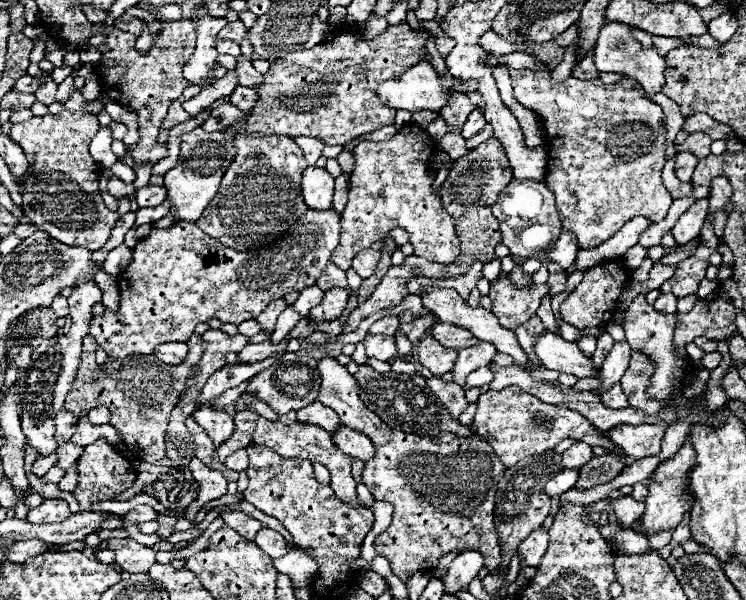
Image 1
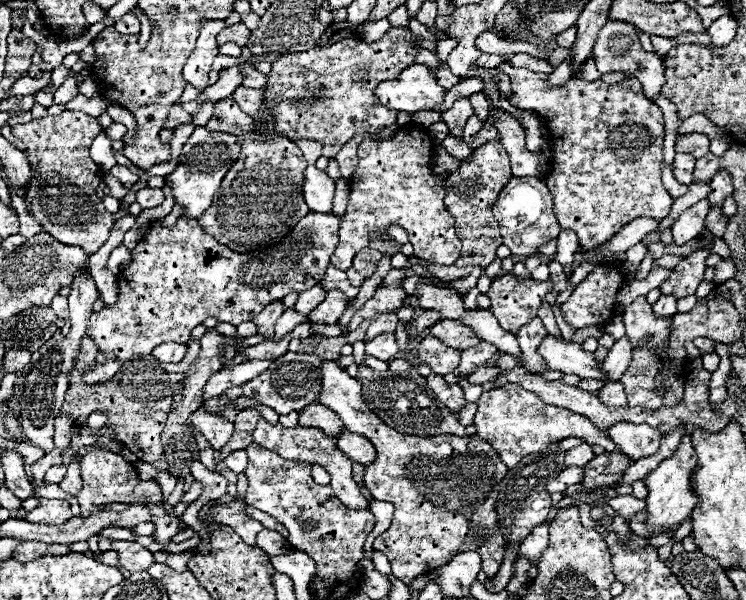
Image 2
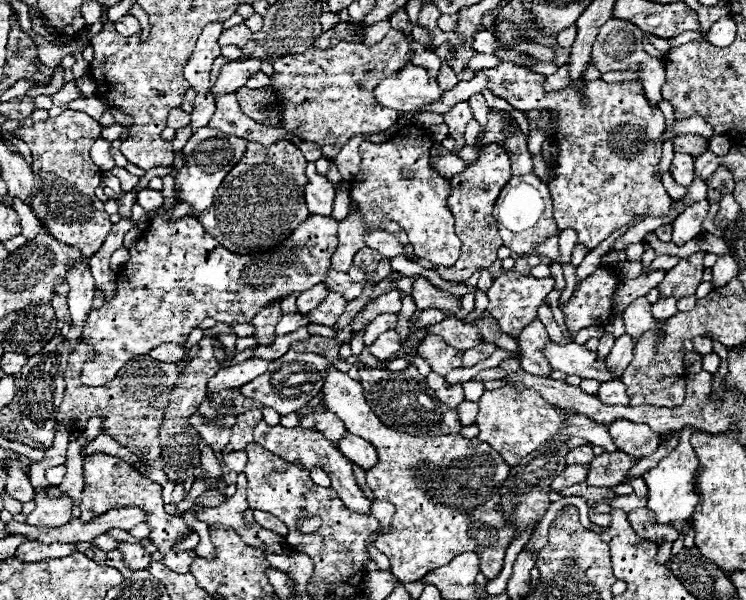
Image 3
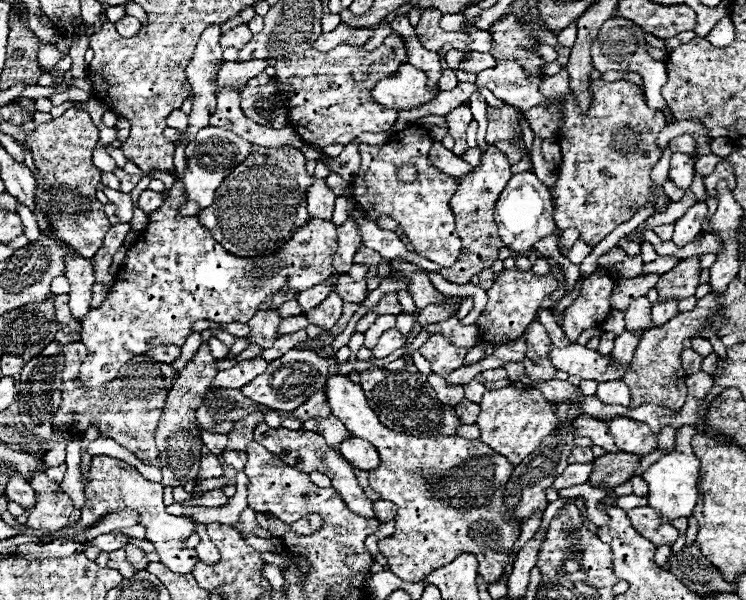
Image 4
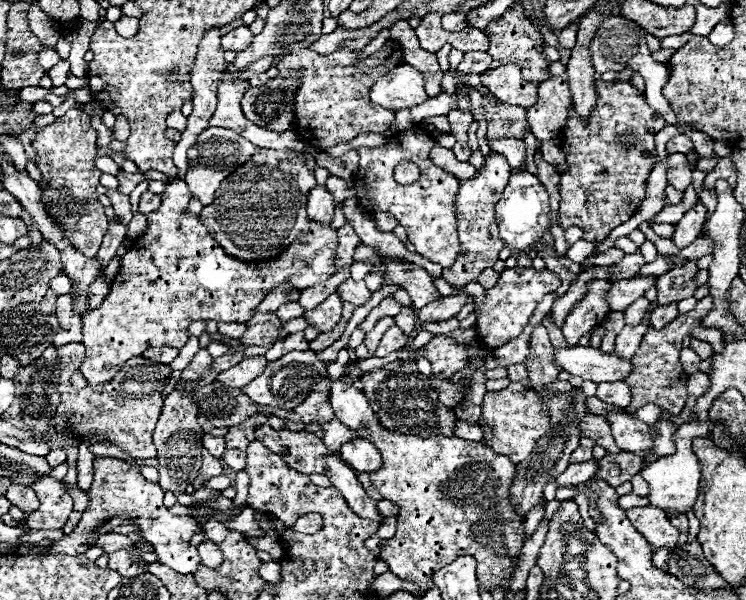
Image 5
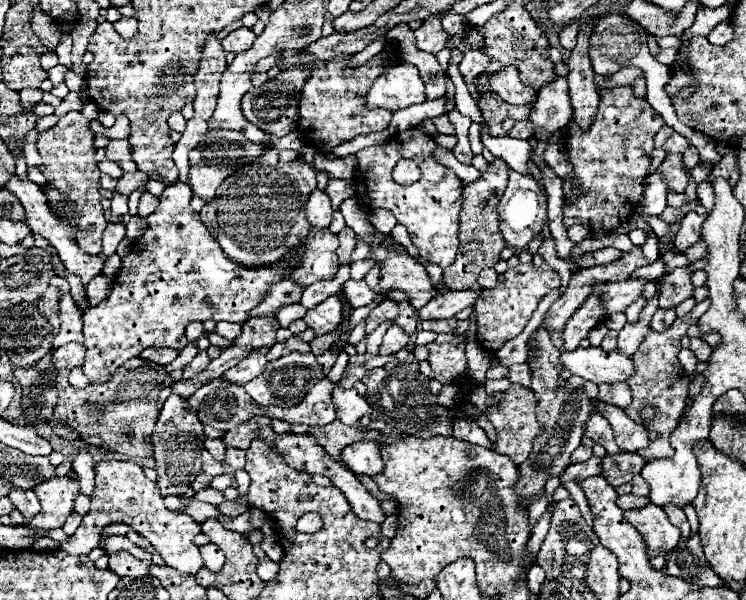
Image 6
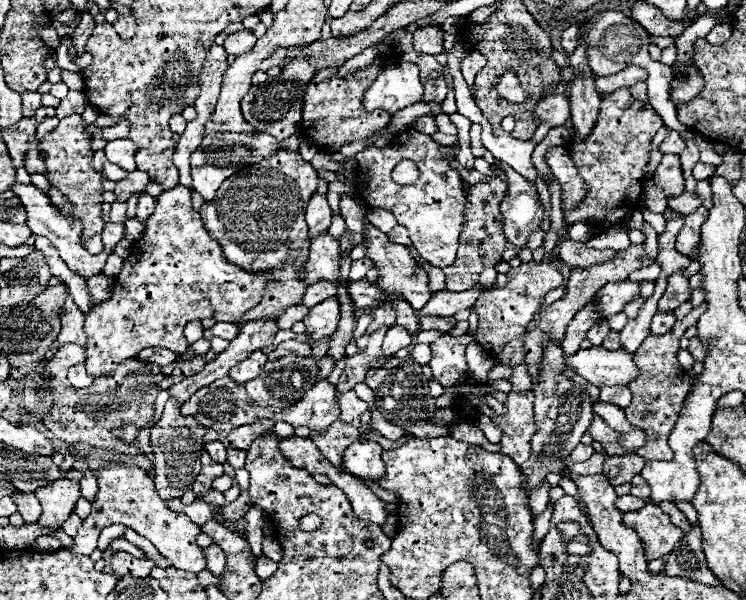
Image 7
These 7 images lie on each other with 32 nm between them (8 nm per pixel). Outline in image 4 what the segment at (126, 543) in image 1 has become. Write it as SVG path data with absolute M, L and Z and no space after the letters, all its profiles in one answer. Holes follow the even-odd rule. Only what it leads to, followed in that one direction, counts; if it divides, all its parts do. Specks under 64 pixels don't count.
M124 544L124 550L126 550L126 558L132 564L132 568L144 570L148 566L148 558L146 558L146 552L144 550L140 550L134 544Z

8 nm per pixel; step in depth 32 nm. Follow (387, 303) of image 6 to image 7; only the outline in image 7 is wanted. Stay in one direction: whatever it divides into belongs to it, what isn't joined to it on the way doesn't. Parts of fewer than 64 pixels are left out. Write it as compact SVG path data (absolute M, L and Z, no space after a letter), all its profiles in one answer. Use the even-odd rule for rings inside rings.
M388 302L388 304L382 304L380 308L374 308L374 314L372 314L372 322L368 326L368 332L374 332L380 326L392 326L392 324L396 324L396 310Z

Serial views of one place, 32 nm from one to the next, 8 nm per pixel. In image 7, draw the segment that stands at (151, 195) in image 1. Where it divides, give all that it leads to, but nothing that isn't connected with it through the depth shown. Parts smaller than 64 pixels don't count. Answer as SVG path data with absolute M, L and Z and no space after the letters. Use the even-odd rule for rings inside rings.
M144 192L144 194L140 196L140 202L138 202L138 212L136 212L136 218L144 222L144 220L146 220L146 218L154 212L154 208L156 208L156 198Z

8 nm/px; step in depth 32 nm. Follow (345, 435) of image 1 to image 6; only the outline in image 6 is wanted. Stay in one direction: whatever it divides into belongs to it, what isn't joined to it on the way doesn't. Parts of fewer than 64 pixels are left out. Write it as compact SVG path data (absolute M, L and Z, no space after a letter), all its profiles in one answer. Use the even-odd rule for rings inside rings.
M358 440L354 444L344 446L340 458L356 474L374 476L384 468L380 458L380 448L376 442L370 442L370 440Z

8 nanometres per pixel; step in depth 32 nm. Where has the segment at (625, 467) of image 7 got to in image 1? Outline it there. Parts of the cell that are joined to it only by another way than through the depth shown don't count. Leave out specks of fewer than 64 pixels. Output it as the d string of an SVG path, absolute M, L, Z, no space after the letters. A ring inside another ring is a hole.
M614 452L592 458L588 464L584 464L584 468L580 468L578 482L574 488L576 490L588 490L592 486L606 484L606 482L614 480L618 474L622 474L624 466L626 466L626 458L616 456Z

